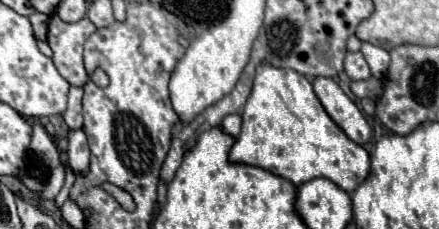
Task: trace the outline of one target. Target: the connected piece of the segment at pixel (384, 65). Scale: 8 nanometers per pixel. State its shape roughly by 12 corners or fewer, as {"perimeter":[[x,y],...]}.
{"perimeter":[[364,42],[372,74],[384,78],[390,64],[388,50]]}

